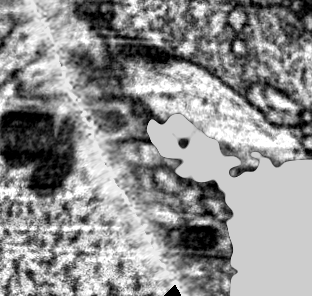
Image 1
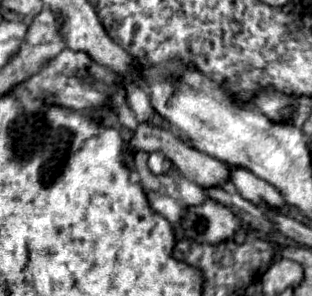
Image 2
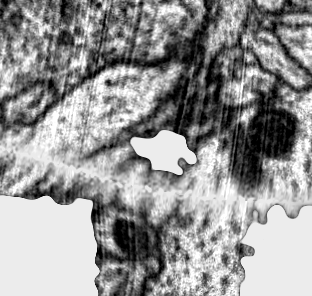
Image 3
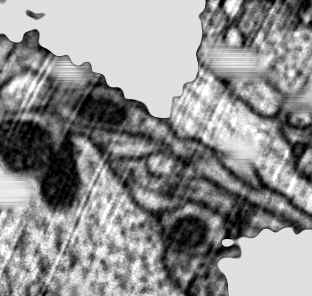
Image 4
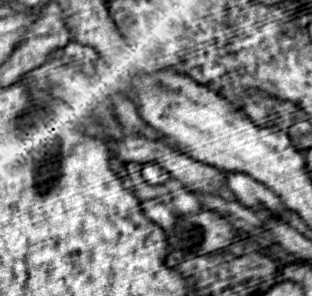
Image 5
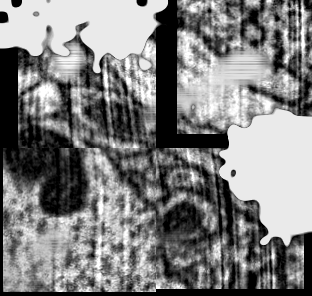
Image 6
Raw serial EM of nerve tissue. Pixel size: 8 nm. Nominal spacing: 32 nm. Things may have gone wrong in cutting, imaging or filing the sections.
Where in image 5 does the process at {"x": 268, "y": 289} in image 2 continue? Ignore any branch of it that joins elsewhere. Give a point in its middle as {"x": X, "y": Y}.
{"x": 285, "y": 294}

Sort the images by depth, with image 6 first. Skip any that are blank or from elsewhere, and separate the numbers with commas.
6, 4, 1, 3, 5, 2

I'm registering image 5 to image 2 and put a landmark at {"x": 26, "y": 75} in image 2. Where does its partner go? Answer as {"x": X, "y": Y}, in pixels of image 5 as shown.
{"x": 34, "y": 64}

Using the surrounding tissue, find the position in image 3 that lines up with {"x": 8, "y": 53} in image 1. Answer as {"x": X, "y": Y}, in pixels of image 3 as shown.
{"x": 286, "y": 61}

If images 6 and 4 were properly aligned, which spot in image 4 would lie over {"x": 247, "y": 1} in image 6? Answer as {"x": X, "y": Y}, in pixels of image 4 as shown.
{"x": 228, "y": 7}

